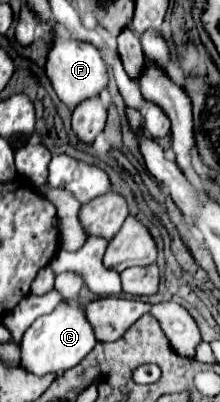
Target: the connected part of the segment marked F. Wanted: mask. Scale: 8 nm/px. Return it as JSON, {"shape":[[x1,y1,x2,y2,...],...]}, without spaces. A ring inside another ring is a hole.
{"shape":[[56,31,56,33,58,35,56,35,54,45,50,49,50,57,48,57,48,63,46,63,46,73,48,73,48,79,50,79,52,89,58,95,58,99,66,107,74,109,78,103,82,103,86,99,92,99,92,97,98,97,108,87,108,69,106,69,106,65,104,65,96,47,92,47,88,43,74,41,74,39,68,39,60,31]]}

